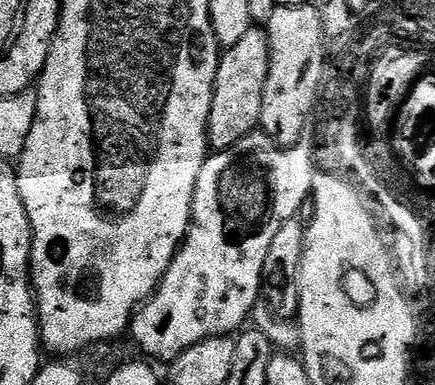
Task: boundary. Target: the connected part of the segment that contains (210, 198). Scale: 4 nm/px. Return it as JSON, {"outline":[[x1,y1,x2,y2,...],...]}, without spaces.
{"outline":[[260,130,244,136,227,150,206,156,203,170,199,170,199,182,195,186,189,232,177,249,157,291,134,313,131,321,134,342,147,355,171,362,183,354,183,350,195,346,195,342,240,333,250,323,249,315,257,299,263,296,265,263,267,254,271,254,271,242,275,242,275,234,279,234,287,222,298,219,297,211,310,203,313,181,317,179,318,171,312,143,302,142,284,148]]}

